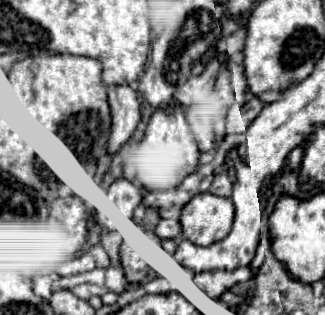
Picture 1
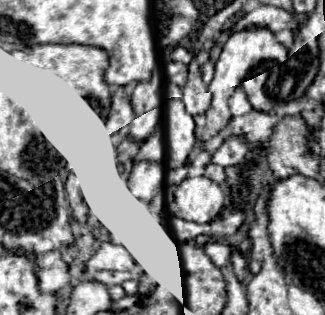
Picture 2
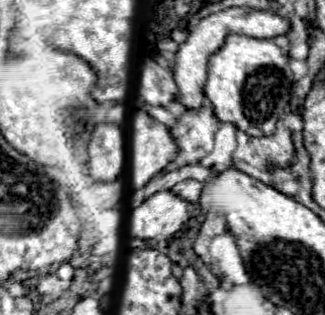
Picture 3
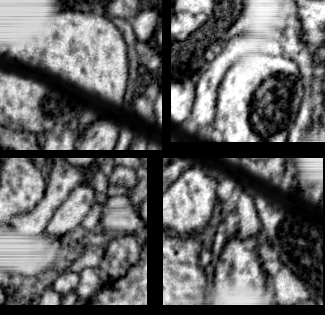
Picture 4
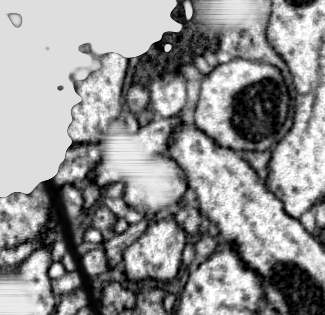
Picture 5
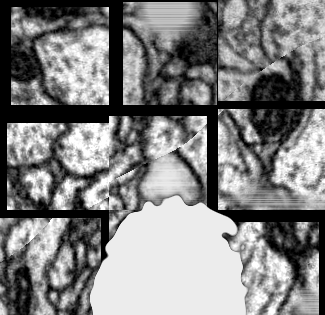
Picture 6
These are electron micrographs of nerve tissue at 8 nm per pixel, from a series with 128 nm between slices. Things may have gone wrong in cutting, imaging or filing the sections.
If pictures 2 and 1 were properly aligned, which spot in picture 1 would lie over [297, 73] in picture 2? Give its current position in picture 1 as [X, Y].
[305, 60]

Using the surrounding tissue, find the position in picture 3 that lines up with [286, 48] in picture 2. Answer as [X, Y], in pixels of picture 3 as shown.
[297, 53]

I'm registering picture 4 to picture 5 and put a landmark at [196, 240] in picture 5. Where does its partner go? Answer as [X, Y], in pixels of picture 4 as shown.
[222, 194]

